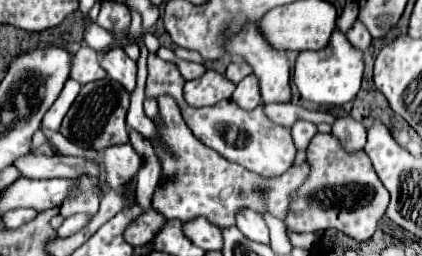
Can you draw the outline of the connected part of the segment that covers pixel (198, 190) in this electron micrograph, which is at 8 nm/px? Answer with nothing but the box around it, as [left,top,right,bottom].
[150,95,310,229]

